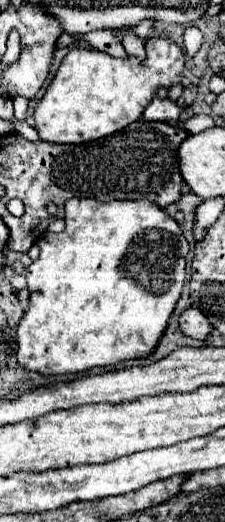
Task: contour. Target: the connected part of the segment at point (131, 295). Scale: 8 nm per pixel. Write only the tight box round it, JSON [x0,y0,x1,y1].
[16,199,188,375]

